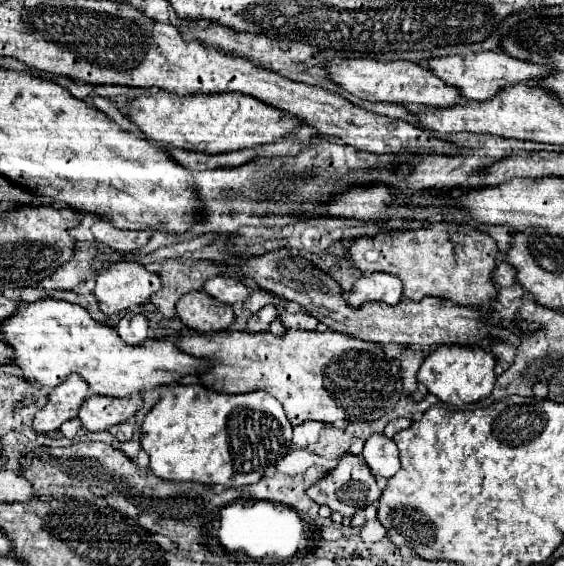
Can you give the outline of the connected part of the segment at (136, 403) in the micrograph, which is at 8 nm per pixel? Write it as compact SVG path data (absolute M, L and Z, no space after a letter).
M94 394L82 404L78 418L82 420L82 426L92 432L108 430L114 424L130 420L142 408L142 404L142 394L126 398L108 398Z

